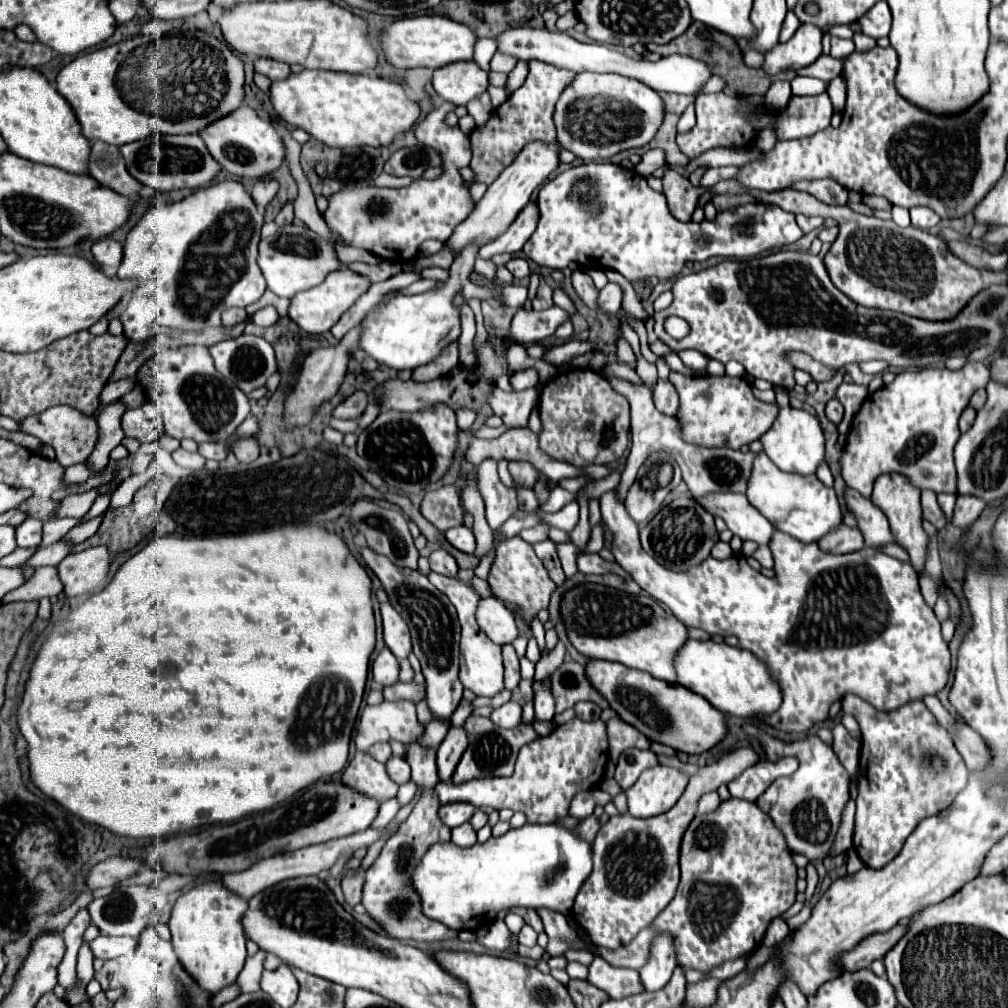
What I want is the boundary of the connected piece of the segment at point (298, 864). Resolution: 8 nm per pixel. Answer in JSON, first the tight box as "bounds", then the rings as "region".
{"bounds":[222,828,388,898],"region":[[[366,828],[360,830],[358,834],[350,834],[350,838],[338,838],[334,842],[322,842],[322,844],[314,844],[314,846],[306,846],[302,850],[290,852],[290,854],[276,854],[274,858],[264,858],[262,862],[256,862],[256,866],[244,870],[244,872],[236,872],[236,874],[224,874],[222,876],[222,884],[228,886],[232,892],[236,892],[242,898],[252,898],[254,894],[282,882],[282,880],[290,880],[290,878],[298,878],[298,876],[316,876],[322,870],[332,868],[342,856],[352,858],[356,850],[360,848],[368,848],[374,842],[378,842],[380,838],[388,836],[388,828]]]}

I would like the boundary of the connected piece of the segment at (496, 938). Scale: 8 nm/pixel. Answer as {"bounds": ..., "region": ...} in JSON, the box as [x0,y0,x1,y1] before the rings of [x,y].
{"bounds":[476,920,510,952],"region":[[[494,920],[488,934],[478,938],[476,942],[480,946],[484,946],[486,950],[492,950],[492,952],[504,952],[508,950],[508,938],[510,938],[510,930],[506,928],[506,924],[502,920]]]}

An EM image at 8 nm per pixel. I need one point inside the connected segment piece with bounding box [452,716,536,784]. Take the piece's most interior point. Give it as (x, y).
(491, 751)

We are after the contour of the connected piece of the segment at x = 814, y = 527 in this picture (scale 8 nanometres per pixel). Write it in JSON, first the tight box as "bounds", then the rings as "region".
{"bounds":[746,452,842,544],"region":[[[760,452],[754,460],[754,470],[752,478],[748,480],[746,496],[750,504],[756,506],[772,522],[776,530],[786,532],[804,544],[818,542],[822,536],[842,526],[842,508],[834,488],[826,488],[814,474],[800,476],[782,472],[764,452]]]}

